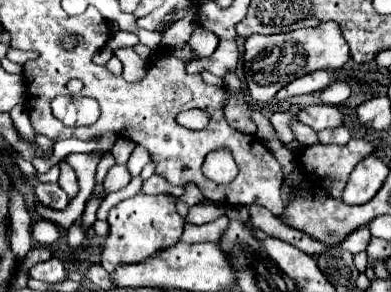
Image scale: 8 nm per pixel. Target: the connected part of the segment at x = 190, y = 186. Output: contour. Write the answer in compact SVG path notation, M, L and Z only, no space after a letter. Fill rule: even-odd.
M190 182L184 185L185 193L183 193L183 201L191 207L191 205L197 205L197 203L201 203L201 199L203 199L203 193L201 193L201 189L195 185L195 183Z

